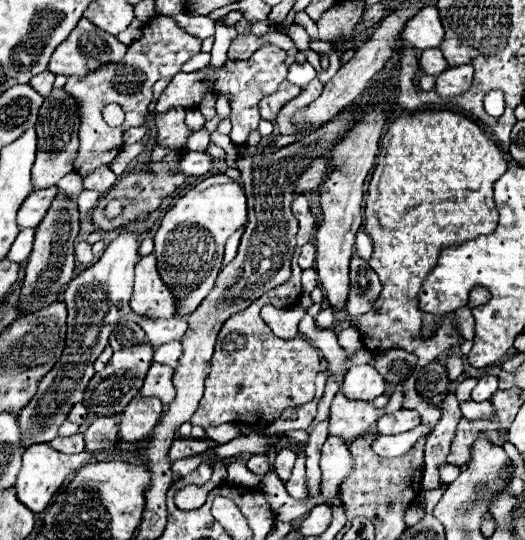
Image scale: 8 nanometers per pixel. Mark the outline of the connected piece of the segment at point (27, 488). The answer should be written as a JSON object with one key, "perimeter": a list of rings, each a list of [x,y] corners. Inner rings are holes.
{"perimeter":[[[36,444],[36,446],[28,446],[26,452],[24,452],[24,458],[22,458],[22,470],[20,470],[20,476],[16,480],[16,494],[18,494],[18,500],[28,506],[32,512],[44,512],[50,504],[52,504],[52,498],[54,494],[58,492],[58,488],[64,484],[64,480],[72,474],[72,472],[78,472],[84,464],[88,462],[103,462],[114,460],[118,454],[108,455],[104,452],[90,452],[84,451],[82,454],[60,454],[58,450],[52,450],[50,444]]]}

